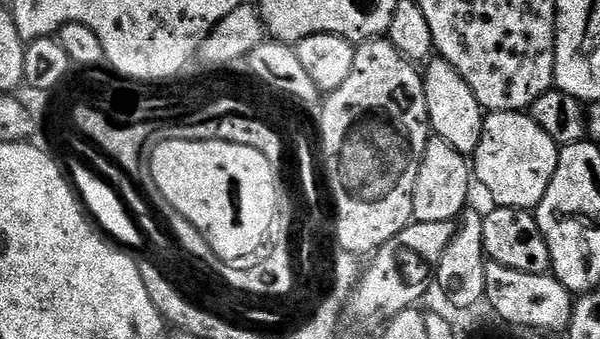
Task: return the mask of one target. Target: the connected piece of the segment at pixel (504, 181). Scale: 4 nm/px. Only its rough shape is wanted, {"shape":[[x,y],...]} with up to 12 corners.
{"shape":[[522,111],[484,118],[473,175],[496,207],[539,206],[559,144]]}

